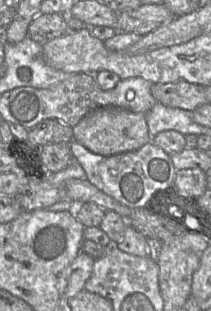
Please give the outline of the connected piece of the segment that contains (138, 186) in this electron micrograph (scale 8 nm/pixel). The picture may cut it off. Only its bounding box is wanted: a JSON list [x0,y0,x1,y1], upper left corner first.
[69,140,176,208]

